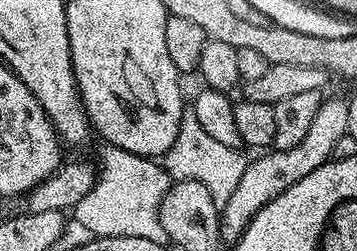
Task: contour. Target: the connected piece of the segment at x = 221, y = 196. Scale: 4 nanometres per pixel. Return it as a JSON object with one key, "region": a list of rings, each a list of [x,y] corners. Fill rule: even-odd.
{"region":[[[193,111],[184,112],[181,127],[177,131],[177,139],[173,144],[166,146],[164,153],[167,154],[161,157],[161,164],[171,179],[196,180],[203,183],[219,207],[226,204],[236,190],[237,183],[241,183],[241,175],[245,175],[248,163],[248,158],[242,157],[244,154],[240,150],[216,143],[202,129],[201,123],[197,123],[197,115]]]}

